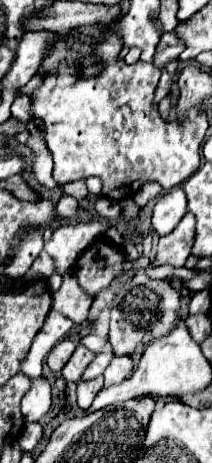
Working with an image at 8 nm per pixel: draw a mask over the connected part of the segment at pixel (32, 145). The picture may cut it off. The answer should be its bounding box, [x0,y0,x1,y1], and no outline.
[27,135,59,189]

